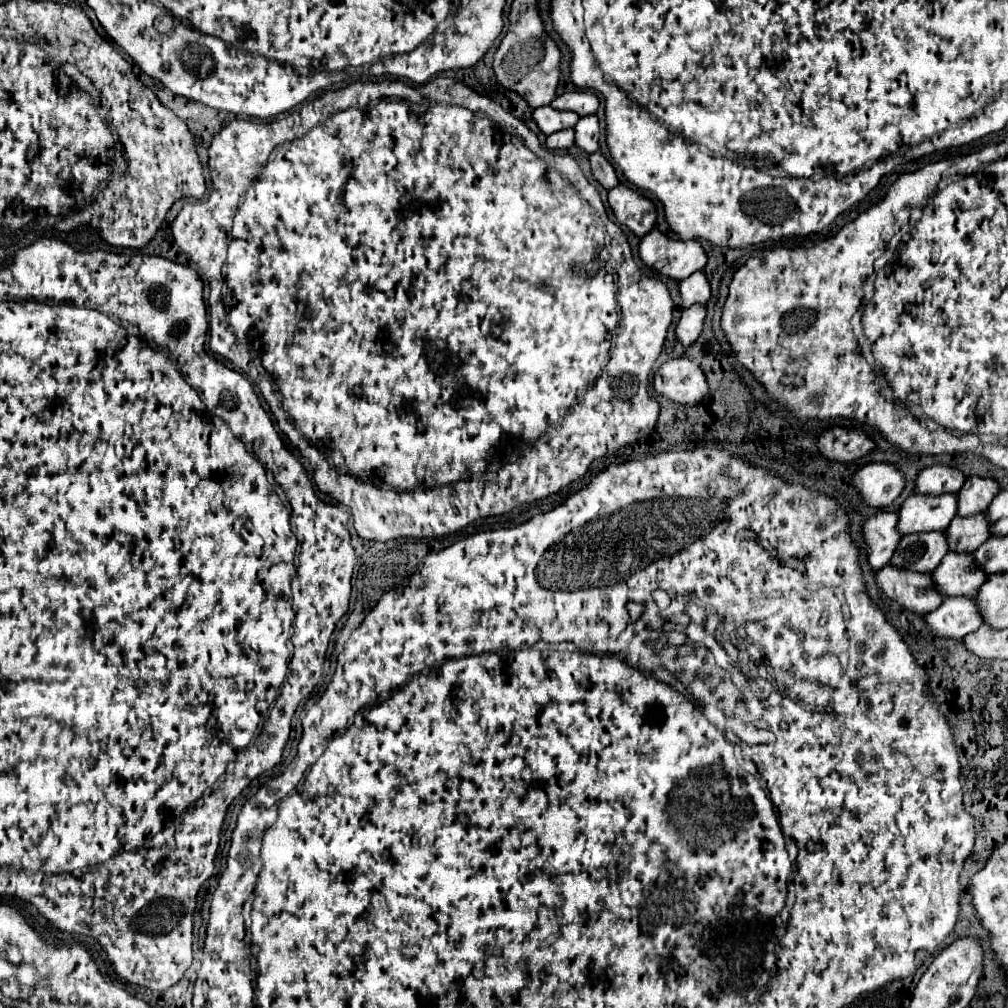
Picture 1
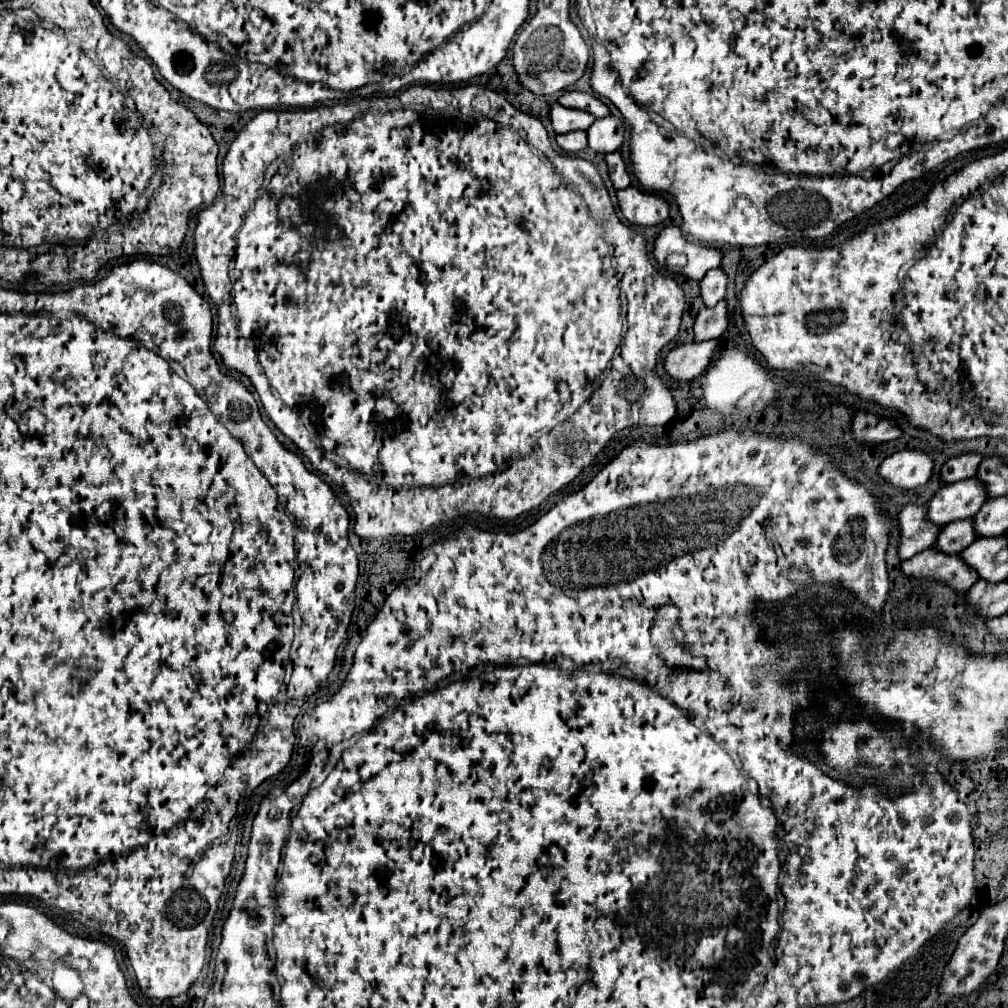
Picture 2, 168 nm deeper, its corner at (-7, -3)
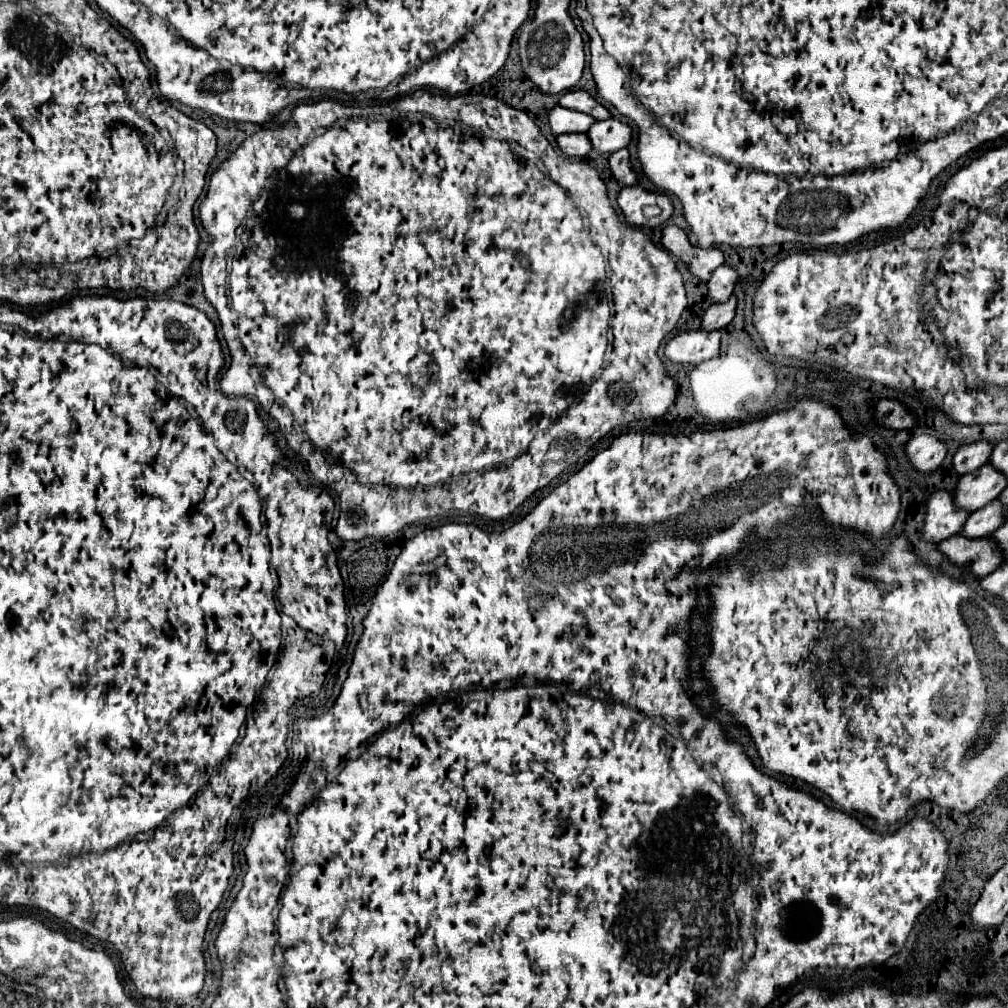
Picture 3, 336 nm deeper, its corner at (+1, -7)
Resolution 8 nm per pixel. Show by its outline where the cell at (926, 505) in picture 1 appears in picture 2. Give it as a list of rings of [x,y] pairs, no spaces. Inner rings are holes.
[[[977,478],[961,480],[957,484],[943,486],[929,502],[927,502],[927,520],[937,526],[945,526],[955,520],[965,520],[977,514],[977,510],[985,504],[985,490],[981,488]]]

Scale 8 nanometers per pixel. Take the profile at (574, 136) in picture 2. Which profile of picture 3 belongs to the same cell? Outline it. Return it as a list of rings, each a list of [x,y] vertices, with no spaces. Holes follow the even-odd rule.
[[[561,134],[561,136],[557,136],[557,144],[567,156],[573,156],[573,158],[583,158],[593,148],[593,146],[589,146],[587,134]]]

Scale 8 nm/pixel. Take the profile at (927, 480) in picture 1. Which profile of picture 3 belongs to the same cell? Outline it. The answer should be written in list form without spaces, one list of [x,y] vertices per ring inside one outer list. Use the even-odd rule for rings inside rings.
[[[977,440],[973,444],[965,444],[957,450],[957,454],[953,458],[953,468],[957,474],[973,472],[989,462],[991,452],[993,452],[993,444],[987,440]]]

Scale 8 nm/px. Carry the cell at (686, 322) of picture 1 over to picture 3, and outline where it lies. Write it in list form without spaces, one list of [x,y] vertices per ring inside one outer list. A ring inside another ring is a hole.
[[[731,296],[727,302],[715,302],[705,314],[703,314],[703,330],[719,330],[725,328],[733,318],[737,310],[737,296]]]

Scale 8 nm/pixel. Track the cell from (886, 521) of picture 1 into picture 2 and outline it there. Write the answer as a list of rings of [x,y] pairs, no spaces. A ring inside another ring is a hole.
[[[905,506],[899,512],[899,542],[897,552],[901,560],[907,560],[921,550],[927,550],[941,528],[925,520],[923,506]]]

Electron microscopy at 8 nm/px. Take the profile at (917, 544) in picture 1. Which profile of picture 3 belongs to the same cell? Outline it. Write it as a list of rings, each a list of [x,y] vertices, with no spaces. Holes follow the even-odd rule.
[[[993,500],[987,506],[983,506],[981,510],[975,510],[969,520],[965,522],[961,534],[967,538],[983,538],[993,534],[993,530],[997,530],[1003,522],[1005,522],[1005,504]]]

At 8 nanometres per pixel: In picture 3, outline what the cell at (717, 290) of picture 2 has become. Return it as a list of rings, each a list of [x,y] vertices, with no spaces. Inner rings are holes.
[[[727,264],[719,266],[719,268],[713,272],[711,280],[707,282],[711,298],[713,298],[715,302],[725,302],[725,300],[729,298],[729,294],[733,294],[733,288],[735,288],[737,278],[739,278],[739,274],[737,274],[737,270],[735,270],[733,266],[727,266]]]

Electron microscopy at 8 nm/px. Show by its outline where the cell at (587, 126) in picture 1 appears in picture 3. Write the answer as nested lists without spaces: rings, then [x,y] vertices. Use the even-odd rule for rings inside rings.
[[[615,118],[595,122],[589,128],[587,134],[591,138],[593,148],[597,152],[607,152],[607,154],[613,154],[613,152],[617,152],[621,148],[627,148],[629,142],[631,142],[629,124],[625,124],[621,120],[615,120]]]

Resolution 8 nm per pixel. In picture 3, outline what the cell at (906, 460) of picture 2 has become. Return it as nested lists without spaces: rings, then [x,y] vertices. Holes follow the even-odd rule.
[[[915,436],[907,444],[907,456],[919,472],[933,472],[947,456],[947,446],[935,436]]]

